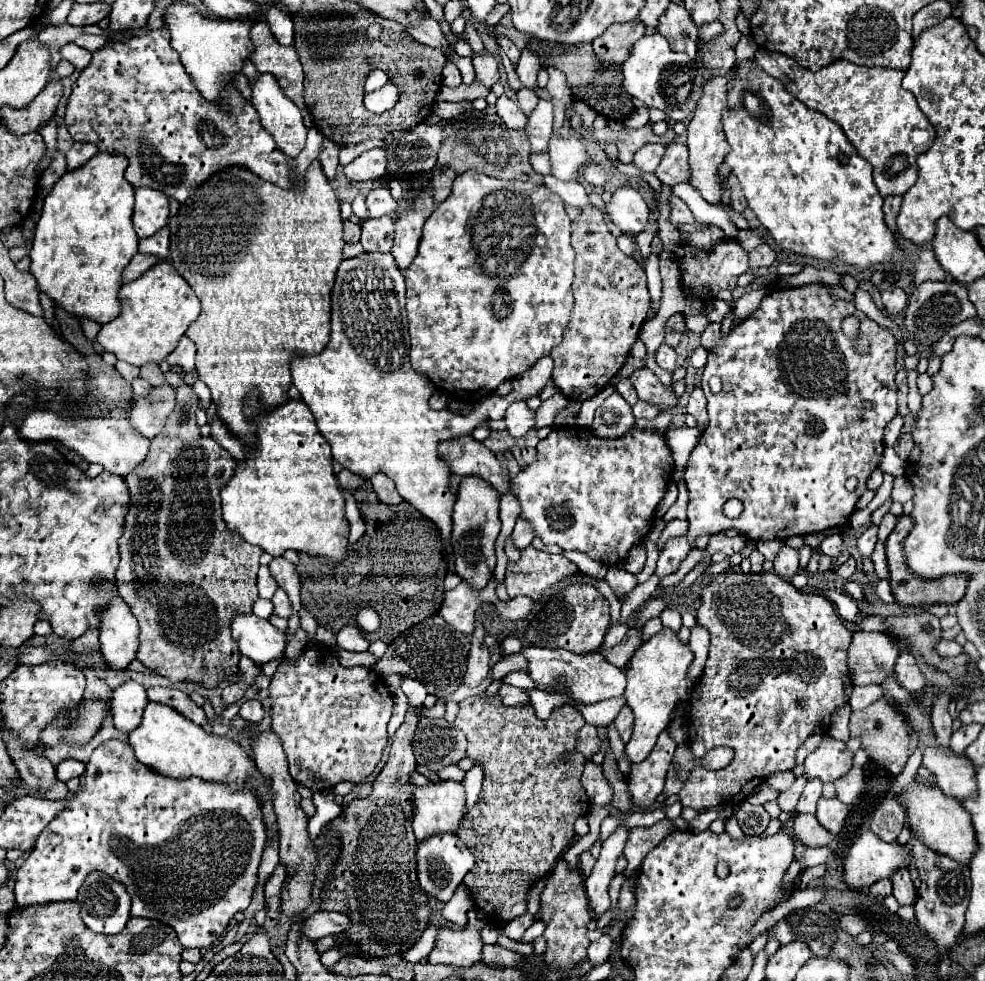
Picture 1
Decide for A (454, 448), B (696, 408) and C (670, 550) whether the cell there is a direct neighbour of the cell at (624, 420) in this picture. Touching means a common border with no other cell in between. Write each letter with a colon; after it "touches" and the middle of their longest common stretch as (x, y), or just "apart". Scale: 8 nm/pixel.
A: touches (608, 437)
B: apart
C: apart

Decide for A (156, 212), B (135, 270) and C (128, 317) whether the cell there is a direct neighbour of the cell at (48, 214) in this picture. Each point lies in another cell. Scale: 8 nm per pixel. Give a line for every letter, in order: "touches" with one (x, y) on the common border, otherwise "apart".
A: touches (132, 216)
B: touches (125, 265)
C: touches (119, 306)

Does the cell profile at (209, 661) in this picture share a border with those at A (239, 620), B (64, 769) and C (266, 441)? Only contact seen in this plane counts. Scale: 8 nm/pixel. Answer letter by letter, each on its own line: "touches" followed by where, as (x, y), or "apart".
A: touches (231, 633)
B: apart
C: touches (224, 520)

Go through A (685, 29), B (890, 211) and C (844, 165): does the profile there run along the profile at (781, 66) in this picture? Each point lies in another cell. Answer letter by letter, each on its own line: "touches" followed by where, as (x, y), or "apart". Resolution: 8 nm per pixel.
A: apart
B: touches (892, 194)
C: touches (826, 117)

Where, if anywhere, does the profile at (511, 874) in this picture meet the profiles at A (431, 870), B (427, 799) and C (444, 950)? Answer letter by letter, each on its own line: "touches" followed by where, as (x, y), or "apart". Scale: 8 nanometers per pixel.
A: touches (471, 849)
B: touches (459, 824)
C: touches (483, 912)

